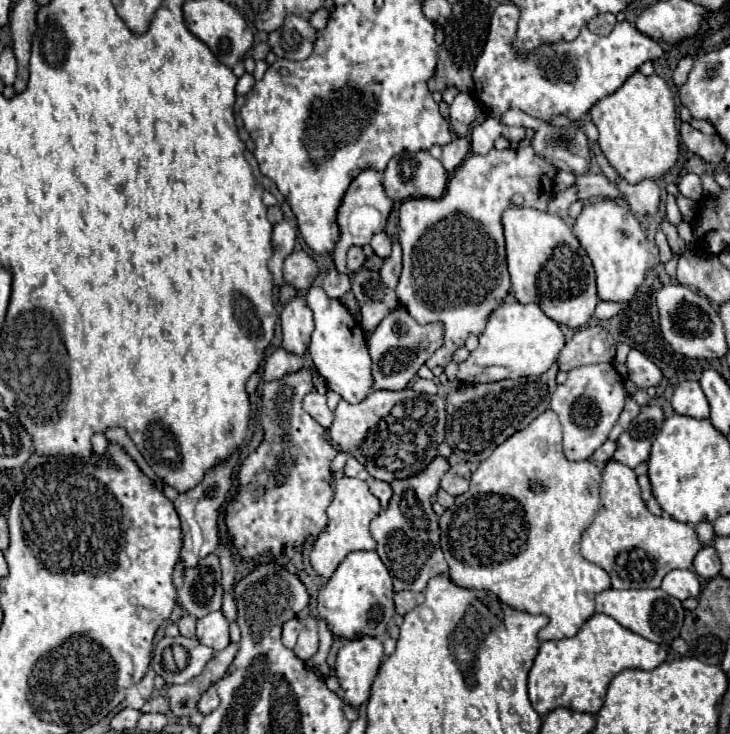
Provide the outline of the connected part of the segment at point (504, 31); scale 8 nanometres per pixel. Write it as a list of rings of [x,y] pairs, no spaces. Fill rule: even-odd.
[[[500,4],[494,8],[488,42],[484,44],[486,52],[480,54],[472,72],[474,96],[496,118],[508,110],[520,110],[544,122],[550,122],[552,116],[560,114],[568,120],[578,120],[588,114],[594,102],[616,92],[640,64],[662,56],[662,46],[656,40],[640,34],[628,22],[622,22],[616,24],[608,36],[598,36],[584,26],[578,38],[570,42],[546,44],[546,50],[534,50],[528,56],[518,58],[518,52],[512,46],[518,18],[520,10],[514,4]]]

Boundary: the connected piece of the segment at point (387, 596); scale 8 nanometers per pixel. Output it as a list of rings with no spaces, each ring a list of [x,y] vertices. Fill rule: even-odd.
[[[352,552],[342,560],[342,564],[332,574],[332,578],[318,592],[318,616],[326,620],[330,632],[342,640],[352,640],[362,636],[384,638],[388,634],[388,624],[394,616],[392,576],[376,552]]]

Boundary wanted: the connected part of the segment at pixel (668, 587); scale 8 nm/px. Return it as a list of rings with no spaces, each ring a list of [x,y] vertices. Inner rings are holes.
[[[672,570],[664,576],[662,590],[672,594],[678,600],[698,598],[700,596],[700,580],[692,570]]]

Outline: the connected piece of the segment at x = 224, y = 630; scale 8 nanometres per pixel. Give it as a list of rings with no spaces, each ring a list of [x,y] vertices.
[[[212,612],[196,620],[196,640],[214,650],[224,650],[230,644],[228,620],[222,612]]]

